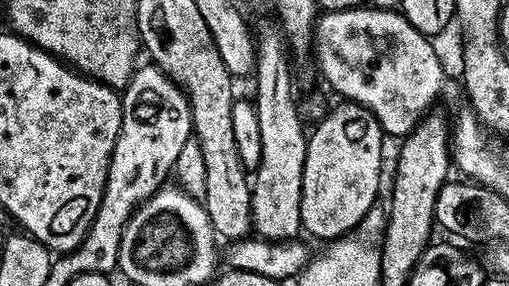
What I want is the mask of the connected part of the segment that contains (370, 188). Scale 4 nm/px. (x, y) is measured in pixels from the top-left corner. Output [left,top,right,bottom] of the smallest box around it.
[301,99,386,243]

